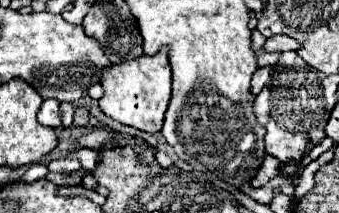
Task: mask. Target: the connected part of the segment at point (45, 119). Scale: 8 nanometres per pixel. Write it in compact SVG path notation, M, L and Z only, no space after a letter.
M45 100L39 110L39 122L43 126L57 128L61 126L61 114L59 114L59 102L57 100Z

